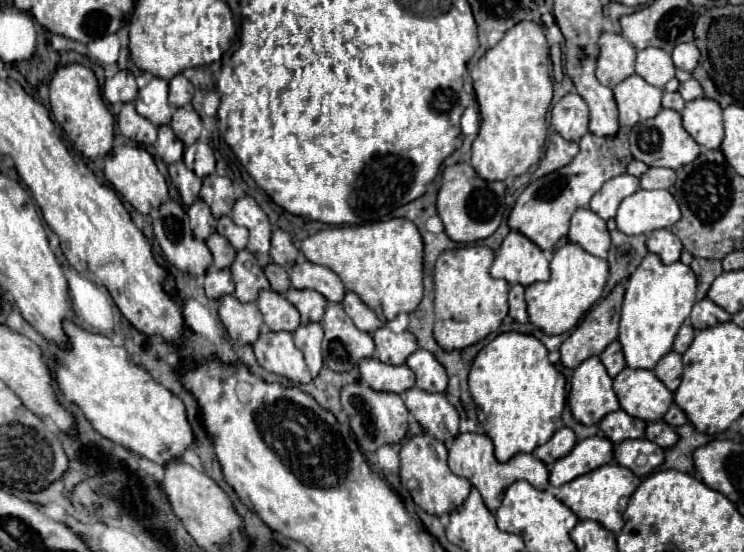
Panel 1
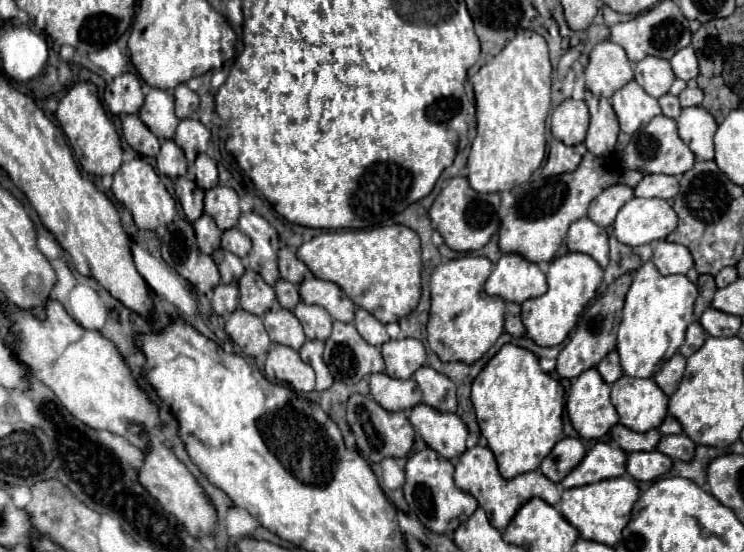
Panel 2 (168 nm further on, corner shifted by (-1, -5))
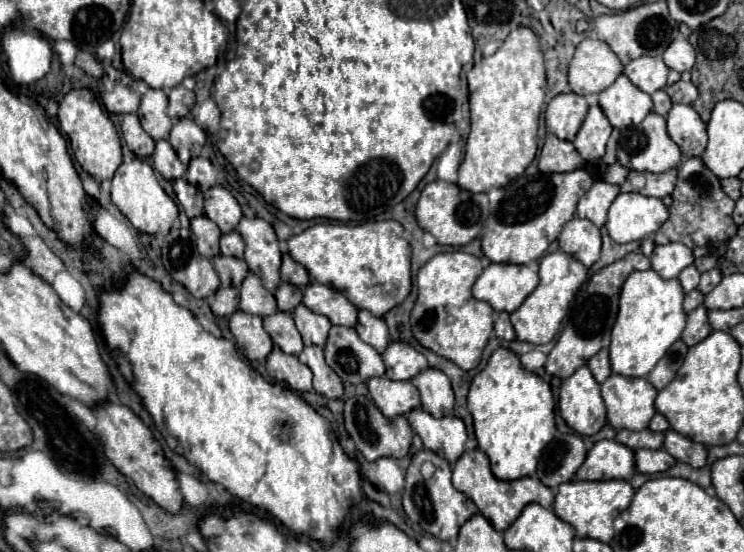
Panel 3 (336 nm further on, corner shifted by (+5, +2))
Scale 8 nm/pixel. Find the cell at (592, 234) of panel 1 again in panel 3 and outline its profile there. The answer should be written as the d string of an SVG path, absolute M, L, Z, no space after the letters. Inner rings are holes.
M573 217L559 235L559 247L585 267L591 267L601 253L601 233L591 221Z

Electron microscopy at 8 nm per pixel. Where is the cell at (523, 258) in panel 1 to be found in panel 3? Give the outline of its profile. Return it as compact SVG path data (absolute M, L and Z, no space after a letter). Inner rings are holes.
M497 265L483 269L473 285L473 297L489 303L495 311L513 313L537 287L539 275L527 265Z

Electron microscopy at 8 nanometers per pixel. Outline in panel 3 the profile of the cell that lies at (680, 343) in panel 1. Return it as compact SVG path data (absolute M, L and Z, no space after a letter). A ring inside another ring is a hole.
M699 305L693 313L687 315L687 327L683 329L681 339L691 347L691 345L697 345L699 341L703 341L709 333L711 333L711 325L707 319L707 309L703 305Z

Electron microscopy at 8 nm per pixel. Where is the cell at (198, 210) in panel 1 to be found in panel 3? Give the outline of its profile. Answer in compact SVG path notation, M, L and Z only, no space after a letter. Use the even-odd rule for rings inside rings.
M205 215L191 219L191 231L197 239L197 249L203 257L213 259L219 255L219 239L221 239L221 231L219 227Z

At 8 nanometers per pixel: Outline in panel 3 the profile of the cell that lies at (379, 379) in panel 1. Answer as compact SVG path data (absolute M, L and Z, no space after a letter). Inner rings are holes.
M373 377L367 381L369 397L385 413L385 417L407 415L421 407L419 391L411 381L391 381L387 377Z

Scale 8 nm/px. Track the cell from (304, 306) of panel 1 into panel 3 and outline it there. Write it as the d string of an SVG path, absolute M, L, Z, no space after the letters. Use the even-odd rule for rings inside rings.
M299 305L293 311L293 319L295 325L303 337L305 345L325 345L329 329L331 329L331 321L327 317L321 317L309 309L305 309L305 305Z

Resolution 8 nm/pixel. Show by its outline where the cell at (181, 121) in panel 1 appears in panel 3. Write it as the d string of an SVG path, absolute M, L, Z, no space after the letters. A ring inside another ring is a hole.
M189 117L175 120L169 134L169 143L173 145L177 157L185 165L193 158L200 156L206 139L205 131Z

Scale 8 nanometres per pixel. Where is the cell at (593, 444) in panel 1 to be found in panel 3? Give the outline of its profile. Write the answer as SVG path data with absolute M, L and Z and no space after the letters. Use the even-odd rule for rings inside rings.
M599 441L587 453L575 479L603 481L603 479L631 479L635 473L635 451L619 441Z

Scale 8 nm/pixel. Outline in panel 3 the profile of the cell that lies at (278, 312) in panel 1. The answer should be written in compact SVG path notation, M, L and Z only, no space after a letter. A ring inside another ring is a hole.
M277 311L275 315L269 315L263 319L263 325L265 325L265 331L271 335L273 343L289 353L289 355L299 355L301 349L303 349L303 341L301 341L301 335L295 327L295 321L293 321L293 315L291 313L285 313L285 311Z

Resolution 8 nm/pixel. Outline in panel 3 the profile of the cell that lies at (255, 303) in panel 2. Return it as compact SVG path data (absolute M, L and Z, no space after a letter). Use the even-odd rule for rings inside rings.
M249 273L241 285L241 311L253 313L259 317L269 317L277 313L277 303L273 293L269 293L261 285L261 279L253 273Z

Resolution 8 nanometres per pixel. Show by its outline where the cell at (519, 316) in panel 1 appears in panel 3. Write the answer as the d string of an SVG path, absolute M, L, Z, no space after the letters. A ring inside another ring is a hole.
M499 313L497 321L495 321L495 337L503 339L503 341L513 341L515 339L515 331L509 323L509 313Z

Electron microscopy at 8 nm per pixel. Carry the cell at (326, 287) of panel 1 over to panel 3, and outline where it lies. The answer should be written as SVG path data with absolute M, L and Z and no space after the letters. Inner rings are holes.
M317 281L303 287L303 305L313 313L325 315L333 325L343 327L357 325L359 309L343 293L337 293L335 289L321 285Z

